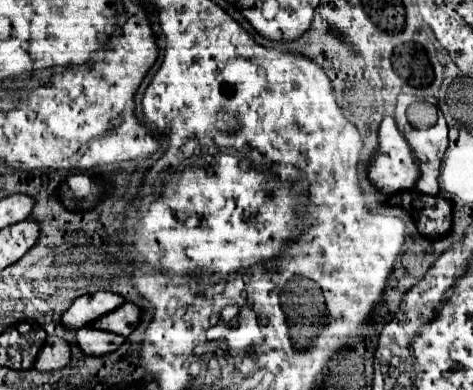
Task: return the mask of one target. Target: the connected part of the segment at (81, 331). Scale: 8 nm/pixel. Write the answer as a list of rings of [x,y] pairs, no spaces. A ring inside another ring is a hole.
[[[90,326],[78,328],[74,332],[74,336],[76,336],[76,342],[78,342],[78,348],[84,354],[92,354],[92,356],[102,356],[102,354],[108,354],[108,352],[114,352],[126,340],[124,336],[104,332],[104,330],[96,330],[96,328],[90,328]]]

